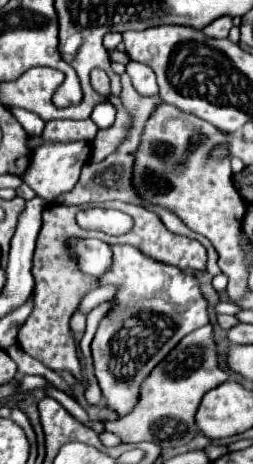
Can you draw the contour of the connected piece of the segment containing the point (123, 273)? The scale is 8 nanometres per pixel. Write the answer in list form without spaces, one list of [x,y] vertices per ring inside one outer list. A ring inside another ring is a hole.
[[[130,244],[112,246],[112,266],[96,278],[98,286],[112,284],[116,294],[92,340],[94,374],[112,410],[128,414],[138,400],[140,382],[190,332],[208,324],[206,300],[196,278],[176,266],[156,262]]]

